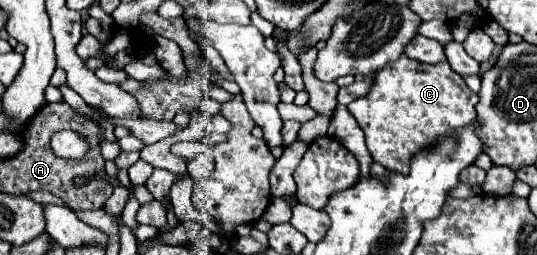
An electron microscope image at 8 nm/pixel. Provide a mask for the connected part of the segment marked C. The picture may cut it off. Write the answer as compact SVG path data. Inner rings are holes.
M401 55L377 73L367 97L349 103L349 111L363 129L367 149L375 163L381 163L387 171L407 175L409 161L423 147L437 143L443 135L455 135L457 127L465 127L475 119L475 105L477 93L465 85L463 77L447 61L425 65Z

